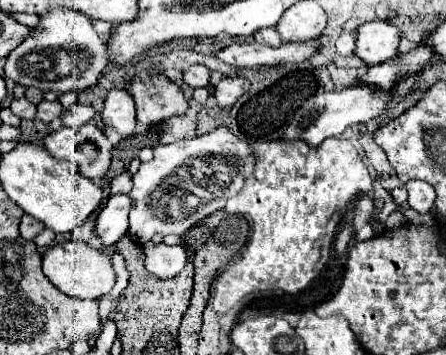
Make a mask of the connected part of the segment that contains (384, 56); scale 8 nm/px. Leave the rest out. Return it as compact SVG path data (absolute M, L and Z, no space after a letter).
M365 22L357 28L357 50L355 54L369 66L383 64L393 58L401 40L397 26L387 22Z

